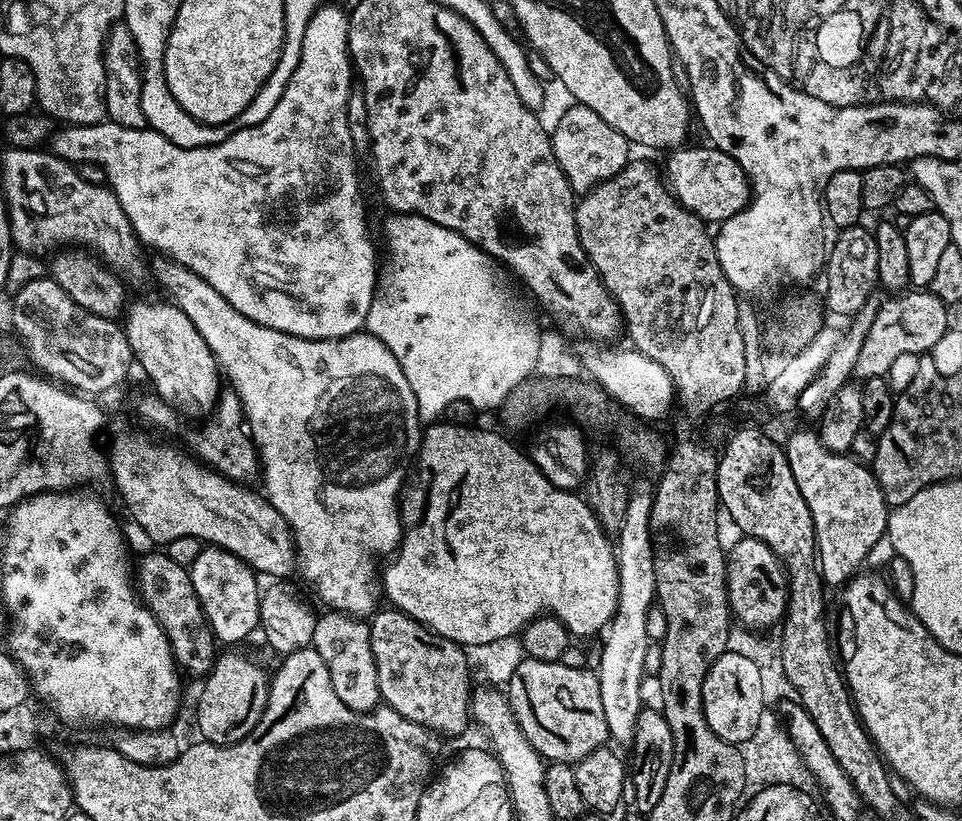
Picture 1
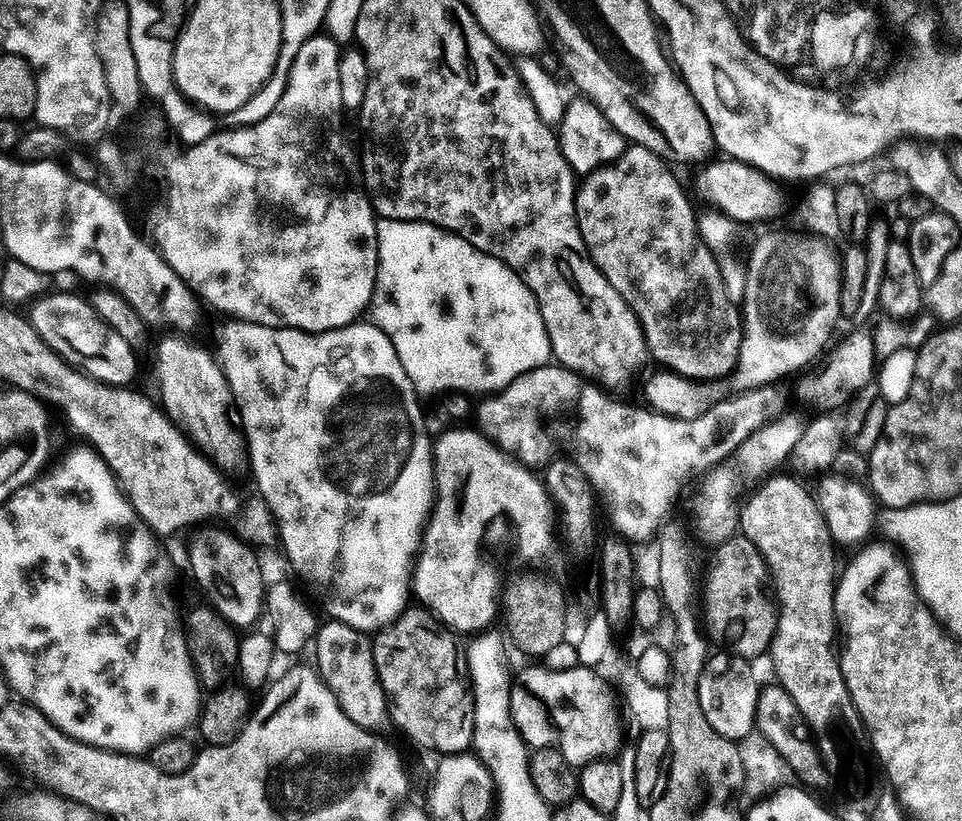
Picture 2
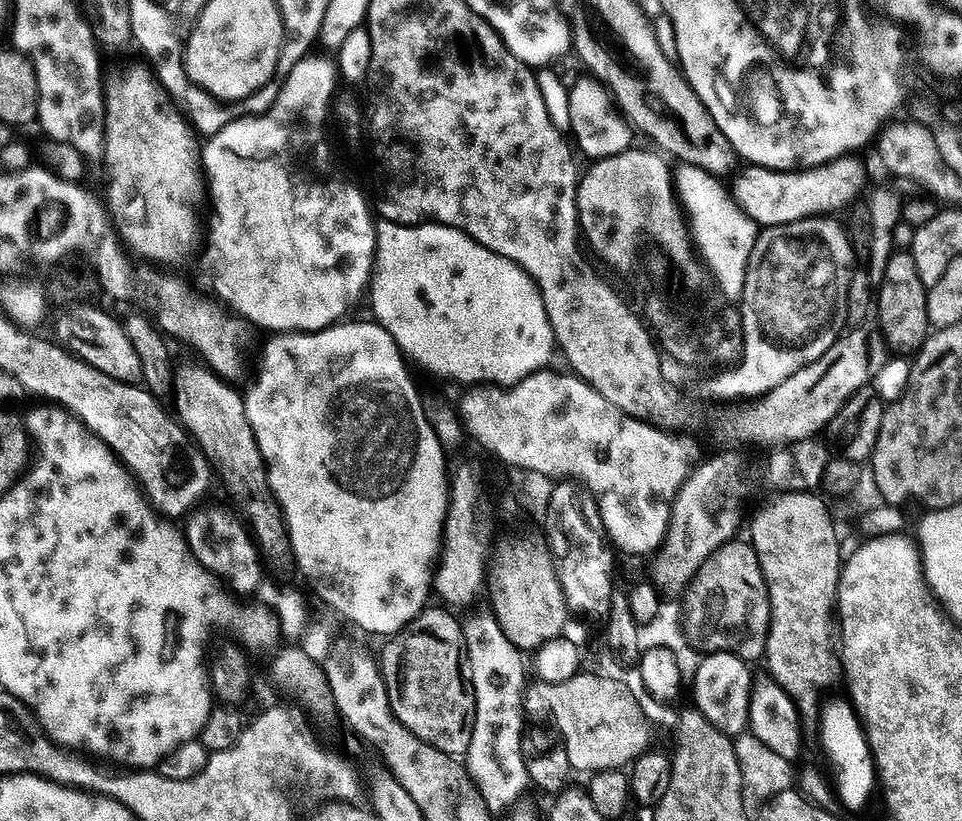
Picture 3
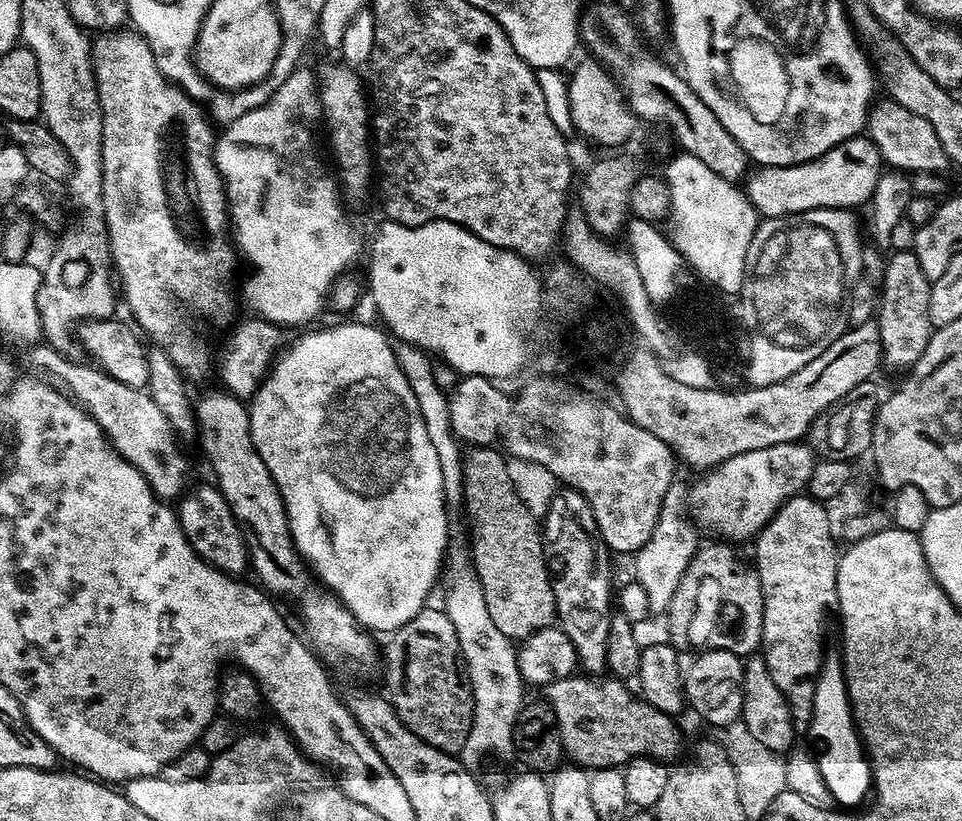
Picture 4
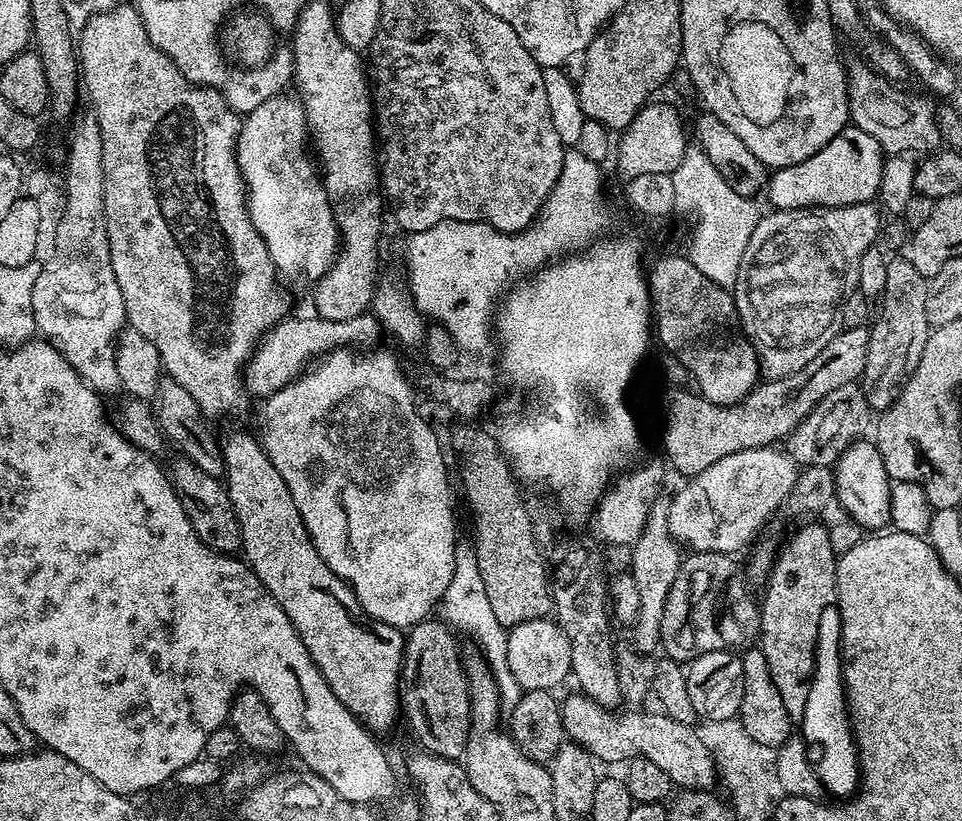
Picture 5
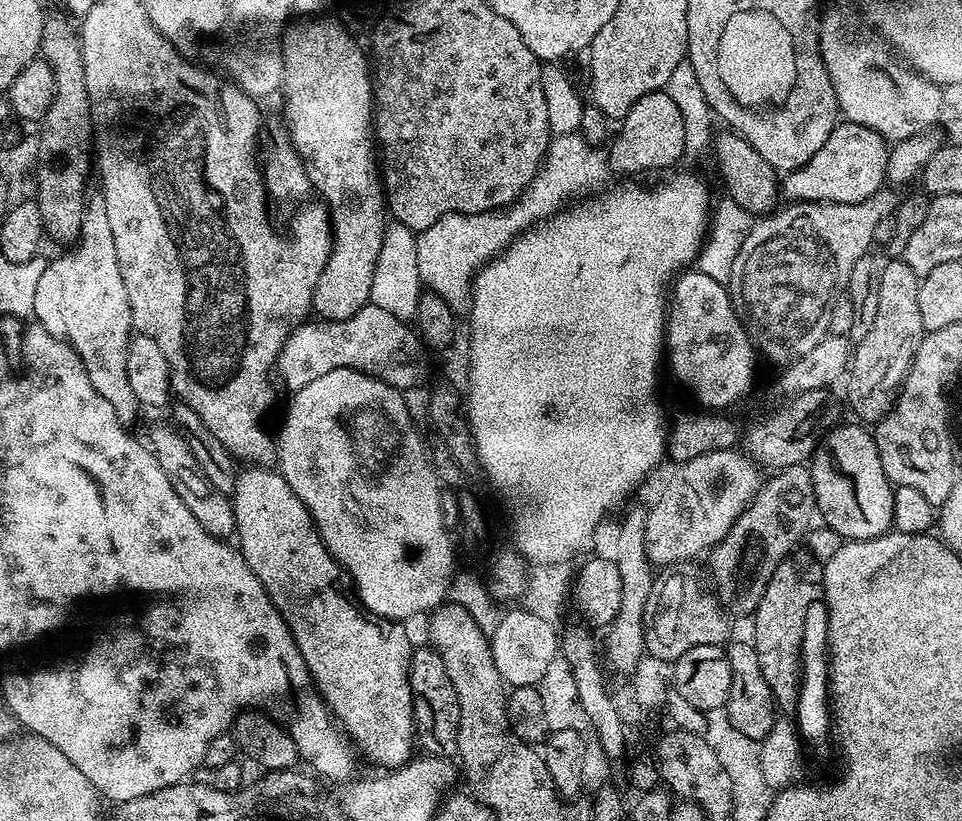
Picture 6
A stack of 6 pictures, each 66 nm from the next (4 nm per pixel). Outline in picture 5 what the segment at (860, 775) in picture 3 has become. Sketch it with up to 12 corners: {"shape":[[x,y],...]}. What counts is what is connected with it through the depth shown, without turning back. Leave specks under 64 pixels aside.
{"shape":[[822,610],[798,722],[836,798],[859,789],[840,654],[841,614]]}

